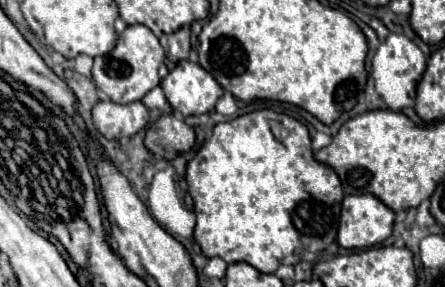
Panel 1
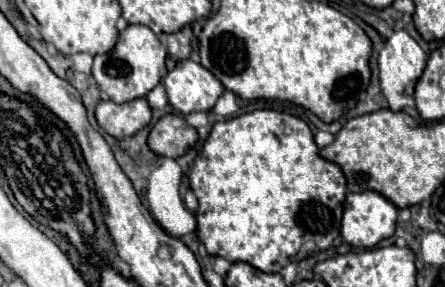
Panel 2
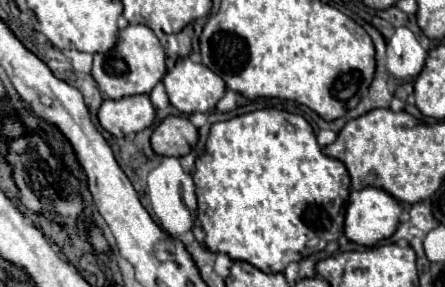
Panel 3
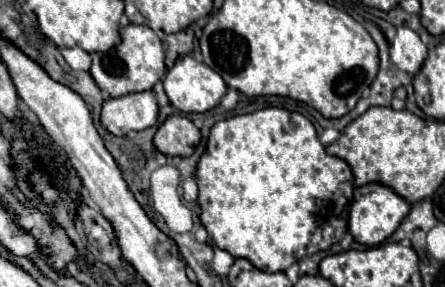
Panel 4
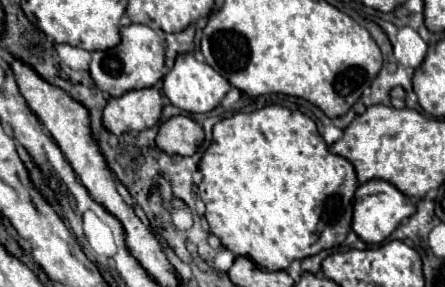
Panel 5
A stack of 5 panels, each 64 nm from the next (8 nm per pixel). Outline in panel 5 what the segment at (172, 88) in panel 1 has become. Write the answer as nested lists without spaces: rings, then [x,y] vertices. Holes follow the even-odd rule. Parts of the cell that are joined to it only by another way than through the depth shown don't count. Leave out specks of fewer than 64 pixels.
[[[180,54],[176,58],[174,68],[164,76],[164,94],[166,98],[178,106],[184,112],[210,112],[212,108],[216,108],[220,104],[220,100],[226,96],[226,92],[232,86],[228,84],[228,80],[224,80],[214,68],[210,68],[208,64],[198,62],[192,54]]]

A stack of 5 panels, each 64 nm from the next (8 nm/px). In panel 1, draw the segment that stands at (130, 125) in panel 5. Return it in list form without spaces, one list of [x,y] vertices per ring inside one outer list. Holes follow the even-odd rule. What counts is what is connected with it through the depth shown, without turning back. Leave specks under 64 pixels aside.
[[[98,102],[92,108],[94,128],[106,140],[118,140],[124,136],[134,136],[148,124],[148,108],[142,102],[116,104],[116,102]]]

